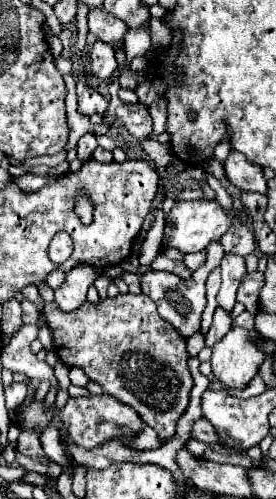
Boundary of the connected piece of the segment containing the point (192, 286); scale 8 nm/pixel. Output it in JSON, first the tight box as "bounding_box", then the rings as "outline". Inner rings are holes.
{"bounding_box":[141,240,224,338],"outline":[[[220,240],[211,242],[205,251],[207,252],[205,266],[193,272],[193,276],[189,280],[183,280],[171,272],[151,272],[151,270],[141,276],[143,294],[147,294],[157,304],[159,316],[163,320],[167,320],[183,338],[189,338],[201,330],[201,314],[207,304],[206,281],[211,271],[220,265],[224,256]]]}

